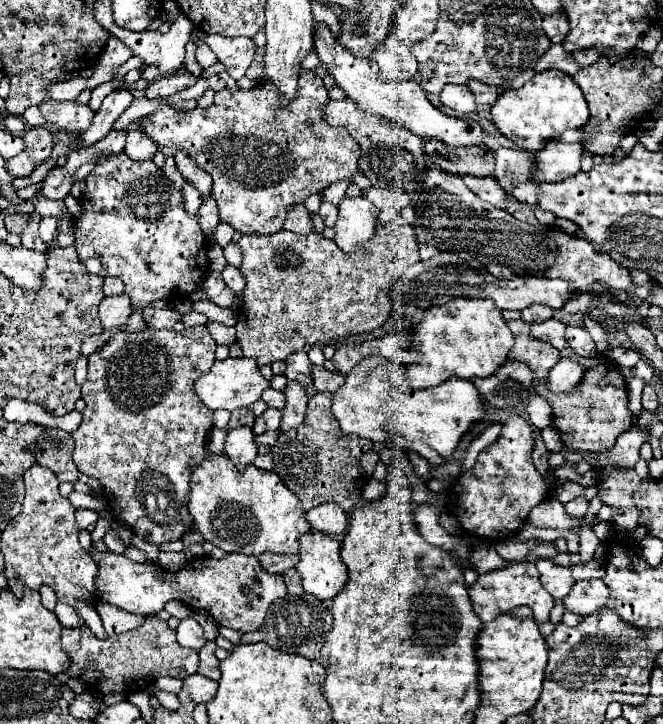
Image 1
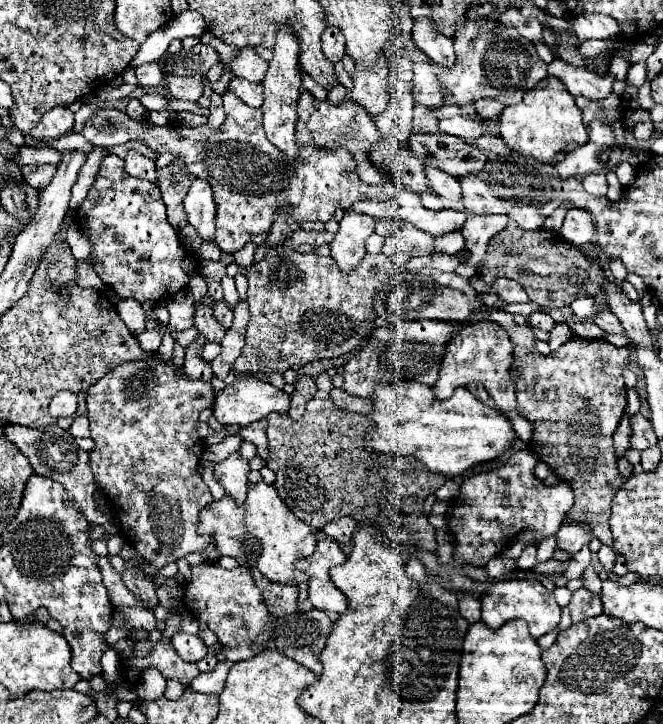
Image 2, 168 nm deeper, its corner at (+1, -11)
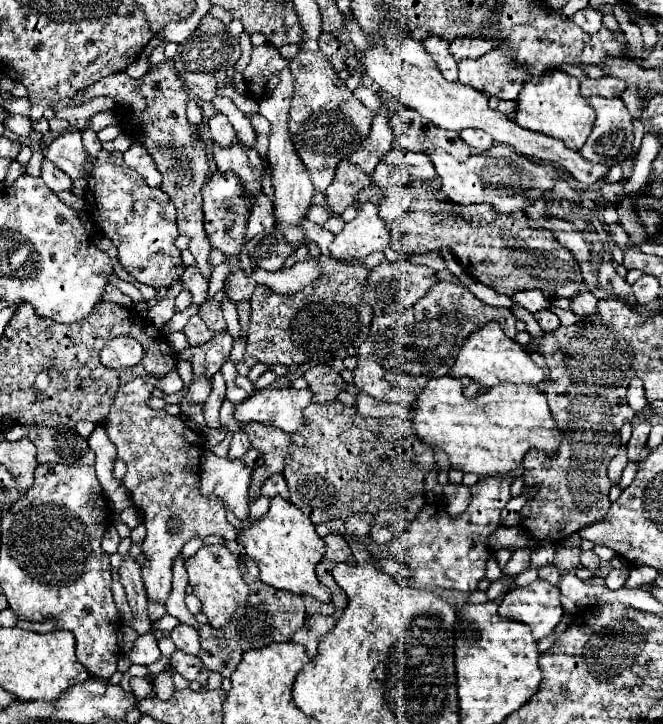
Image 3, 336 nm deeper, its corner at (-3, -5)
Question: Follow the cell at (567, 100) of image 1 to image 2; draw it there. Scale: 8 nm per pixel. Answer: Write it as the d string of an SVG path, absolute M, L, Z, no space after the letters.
M546 77L528 91L518 105L510 105L500 115L500 135L506 145L526 157L538 159L542 163L556 163L576 145L588 141L588 129L582 123L582 113L574 103L574 97L568 95L566 87L556 77Z

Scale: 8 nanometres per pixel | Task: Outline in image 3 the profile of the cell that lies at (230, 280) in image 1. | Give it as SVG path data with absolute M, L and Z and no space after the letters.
M222 331L222 333L216 333L212 341L208 341L206 345L202 347L188 347L186 351L182 351L182 359L188 359L192 361L192 367L194 367L194 375L208 375L212 377L214 373L220 371L222 363L228 361L230 357L230 351L232 351L232 335L230 331Z

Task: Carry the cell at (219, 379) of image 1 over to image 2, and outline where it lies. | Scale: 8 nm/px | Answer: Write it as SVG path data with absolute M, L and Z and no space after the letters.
M246 377L242 381L234 381L232 385L228 385L222 393L216 395L216 409L214 415L220 423L224 425L240 425L246 427L248 423L266 419L270 413L288 413L290 409L290 395L276 389L274 385L260 381L256 377Z

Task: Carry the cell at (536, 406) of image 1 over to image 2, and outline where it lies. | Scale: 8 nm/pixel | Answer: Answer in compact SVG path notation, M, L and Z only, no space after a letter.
M480 321L470 323L460 329L460 333L448 343L446 355L440 367L440 379L434 385L434 393L438 399L448 399L456 387L466 387L468 383L482 383L490 397L496 401L500 411L514 411L516 409L516 393L514 381L510 377L510 367L514 365L514 345L510 343L506 331L492 323Z

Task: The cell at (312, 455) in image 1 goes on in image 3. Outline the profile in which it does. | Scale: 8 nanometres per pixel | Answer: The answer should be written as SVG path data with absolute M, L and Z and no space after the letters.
M340 401L312 403L304 409L304 429L290 435L292 443L284 461L284 477L288 483L290 501L304 511L314 525L344 519L356 511L368 511L374 517L374 541L388 545L392 537L406 529L408 523L426 505L424 501L424 479L430 471L440 473L440 465L434 461L434 451L422 445L408 419L386 417L372 419L362 417L354 407Z

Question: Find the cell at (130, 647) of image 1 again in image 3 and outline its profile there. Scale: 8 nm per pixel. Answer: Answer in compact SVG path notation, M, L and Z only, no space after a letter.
M174 651L172 657L172 667L188 681L198 681L202 685L206 685L208 679L208 669L202 665L202 661L196 655L188 655L182 651Z

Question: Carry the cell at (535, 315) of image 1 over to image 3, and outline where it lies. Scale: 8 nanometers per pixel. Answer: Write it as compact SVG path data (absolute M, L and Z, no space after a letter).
M542 309L542 311L534 313L534 317L536 317L536 321L540 323L540 327L544 331L554 331L554 329L560 327L560 319L550 309Z

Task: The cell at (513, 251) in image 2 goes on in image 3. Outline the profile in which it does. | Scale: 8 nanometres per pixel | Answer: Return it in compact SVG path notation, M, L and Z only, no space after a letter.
M412 183L412 189L416 189L414 201L408 211L400 213L400 221L420 237L424 247L450 249L468 275L508 297L518 289L532 287L542 289L548 299L576 297L584 289L578 261L554 239L552 231L532 229L522 211L516 211L515 215L500 215L489 203L462 207L451 200L434 200L425 204L424 192L436 192L440 188L441 185L434 183Z

